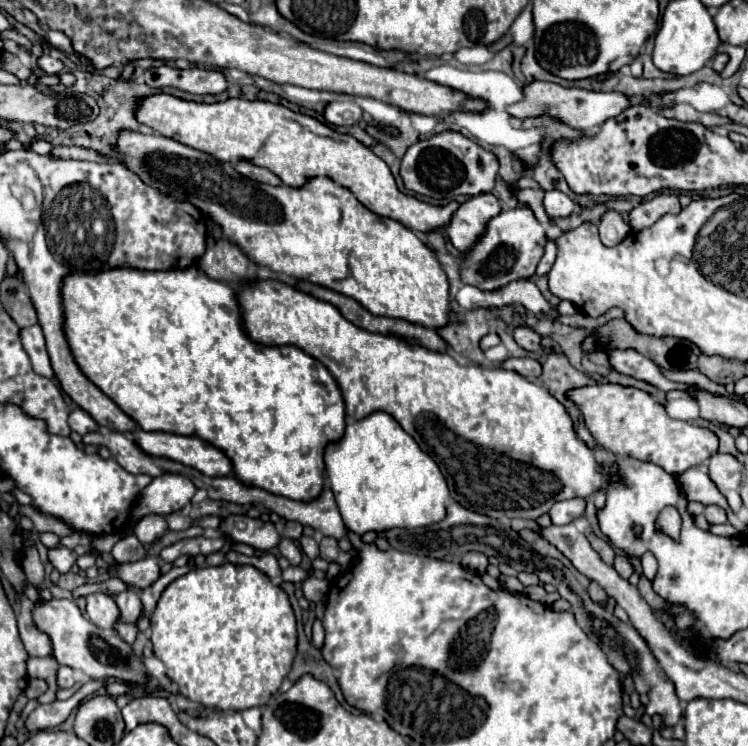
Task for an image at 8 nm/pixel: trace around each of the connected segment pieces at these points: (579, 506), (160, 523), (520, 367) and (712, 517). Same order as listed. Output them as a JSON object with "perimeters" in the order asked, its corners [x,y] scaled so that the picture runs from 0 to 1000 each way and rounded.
{"perimeters":[[[[765,668],[765,670],[751,670],[751,673],[743,673],[738,681],[735,681],[735,697],[738,702],[762,702],[767,694],[778,692],[781,689],[781,681],[783,681],[783,670],[781,668]]],[[[193,692],[190,697],[184,697],[184,702],[179,708],[179,718],[190,729],[203,729],[206,724],[211,724],[222,713],[222,708],[225,705],[217,692]]],[[[676,480],[671,485],[671,493],[674,496],[687,496],[706,509],[717,509],[725,501],[725,493],[714,480]]],[[[957,676],[944,678],[944,686],[941,686],[941,689],[944,689],[944,694],[947,694],[949,702],[971,702],[971,700],[973,700],[971,684],[963,681],[963,678],[957,678]]]]}

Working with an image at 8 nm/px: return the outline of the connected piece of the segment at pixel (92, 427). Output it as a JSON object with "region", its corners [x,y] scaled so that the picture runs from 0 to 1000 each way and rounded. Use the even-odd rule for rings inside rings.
{"region":[[[99,547],[99,552],[96,552],[96,558],[91,560],[91,568],[94,568],[94,574],[99,576],[99,579],[104,579],[104,582],[118,582],[118,579],[131,579],[134,574],[131,574],[131,568],[123,563],[123,558],[120,555],[115,555],[112,550],[107,550],[107,547]]]}

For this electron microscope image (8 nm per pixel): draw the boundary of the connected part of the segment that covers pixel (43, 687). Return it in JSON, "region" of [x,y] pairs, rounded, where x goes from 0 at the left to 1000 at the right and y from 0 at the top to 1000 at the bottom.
{"region":[[[43,909],[40,914],[37,914],[37,922],[35,922],[35,933],[37,936],[51,936],[56,928],[61,928],[64,925],[64,917],[61,917],[61,912],[56,912],[56,909]]]}

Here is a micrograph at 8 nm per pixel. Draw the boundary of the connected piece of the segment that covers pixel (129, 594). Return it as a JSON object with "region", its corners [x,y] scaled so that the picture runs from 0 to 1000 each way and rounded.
{"region":[[[179,791],[160,794],[155,799],[155,812],[160,815],[160,831],[166,836],[179,836],[190,820],[190,807]]]}

